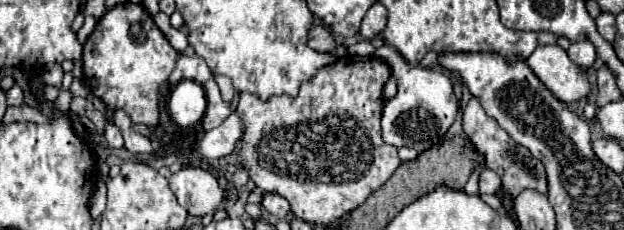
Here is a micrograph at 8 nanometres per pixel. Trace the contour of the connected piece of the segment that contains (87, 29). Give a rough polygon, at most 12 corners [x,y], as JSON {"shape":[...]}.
{"shape":[[85,16],[83,26],[76,37],[80,43],[94,30],[98,20],[93,16]]}

